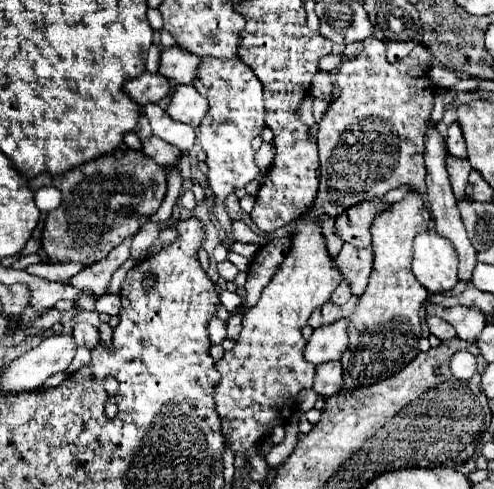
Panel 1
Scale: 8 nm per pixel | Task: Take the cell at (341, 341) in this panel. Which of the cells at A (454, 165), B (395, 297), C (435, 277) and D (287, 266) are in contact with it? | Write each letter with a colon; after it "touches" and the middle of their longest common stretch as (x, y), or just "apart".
A: apart
B: touches (348, 338)
C: apart
D: touches (304, 355)

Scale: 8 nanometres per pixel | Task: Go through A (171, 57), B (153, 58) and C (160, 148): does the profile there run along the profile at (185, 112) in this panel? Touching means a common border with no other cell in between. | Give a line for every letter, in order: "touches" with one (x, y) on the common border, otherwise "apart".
A: touches (184, 84)
B: apart
C: apart

